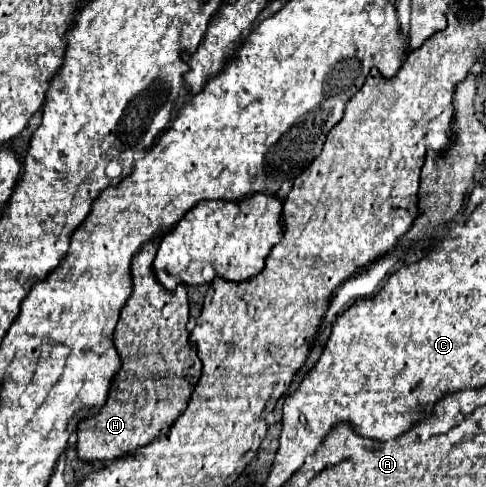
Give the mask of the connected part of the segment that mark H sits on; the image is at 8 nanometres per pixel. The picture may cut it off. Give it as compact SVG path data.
M159 238L147 242L131 260L131 274L133 274L133 294L127 300L121 320L115 330L115 348L121 358L121 368L117 376L113 376L113 384L109 388L107 402L101 406L101 410L87 420L81 420L77 426L77 452L83 460L115 460L127 452L133 452L141 446L151 444L169 428L173 422L185 412L189 396L199 380L201 362L197 356L197 350L189 338L187 332L187 320L189 320L189 302L187 302L187 286L181 284L173 292L165 290L153 272L153 258L159 246Z

